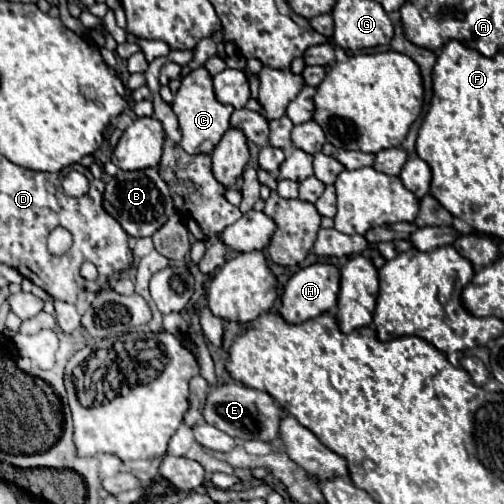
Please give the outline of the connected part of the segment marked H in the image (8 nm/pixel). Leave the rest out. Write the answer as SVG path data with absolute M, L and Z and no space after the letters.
M315 263L301 271L297 271L285 285L283 297L281 297L281 309L279 315L291 323L301 325L307 319L319 317L327 311L333 311L337 305L337 293L339 293L339 269L329 263Z

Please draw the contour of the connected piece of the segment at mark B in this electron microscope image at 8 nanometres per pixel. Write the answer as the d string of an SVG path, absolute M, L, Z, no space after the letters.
M153 167L141 169L141 171L119 171L115 177L109 177L105 183L105 191L103 191L103 209L131 237L151 237L175 213L169 187L161 179L159 171Z

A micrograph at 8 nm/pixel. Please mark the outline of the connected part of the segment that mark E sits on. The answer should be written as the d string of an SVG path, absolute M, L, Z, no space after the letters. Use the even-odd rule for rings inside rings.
M217 385L207 391L207 401L203 405L203 419L209 425L219 425L221 431L235 439L259 439L275 441L279 437L279 417L281 409L273 397L265 391L257 391L245 385Z

